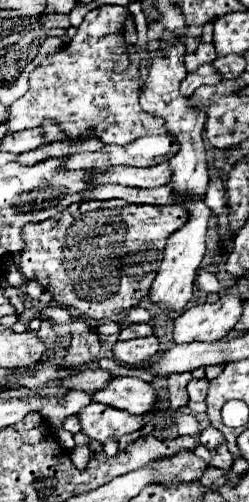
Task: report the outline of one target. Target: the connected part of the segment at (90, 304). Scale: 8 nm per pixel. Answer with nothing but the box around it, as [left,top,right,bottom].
[19,200,187,320]

